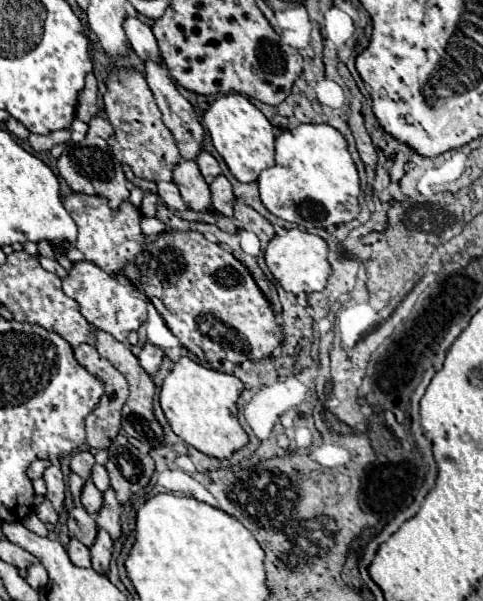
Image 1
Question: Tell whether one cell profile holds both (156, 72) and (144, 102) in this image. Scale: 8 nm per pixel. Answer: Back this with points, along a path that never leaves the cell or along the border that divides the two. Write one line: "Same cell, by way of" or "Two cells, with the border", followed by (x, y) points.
Two cells, with the border (144, 73), (157, 106), (162, 112), (163, 122), (167, 126), (168, 131), (171, 131), (175, 137), (176, 147), (179, 147), (182, 159)

